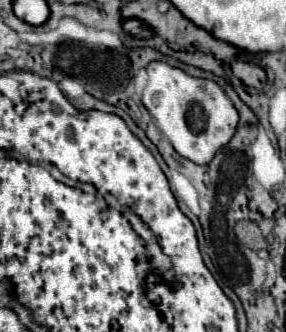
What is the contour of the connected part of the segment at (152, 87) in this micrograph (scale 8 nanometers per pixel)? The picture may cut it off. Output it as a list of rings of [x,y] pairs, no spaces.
[[[153,61],[147,67],[149,81],[143,89],[143,105],[155,119],[159,131],[171,141],[173,149],[197,163],[205,165],[213,159],[219,147],[229,143],[235,133],[239,115],[223,89],[209,79],[195,79],[181,69],[175,69],[163,61]]]

